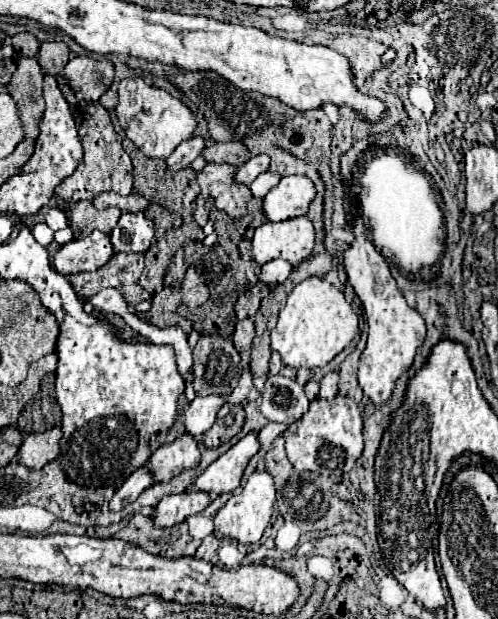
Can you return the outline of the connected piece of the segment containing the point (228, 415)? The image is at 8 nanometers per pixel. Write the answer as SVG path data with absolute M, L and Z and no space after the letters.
M225 404L219 414L215 424L211 426L211 430L207 430L205 434L205 446L207 448L219 448L221 444L229 442L235 434L241 432L245 424L245 410L241 404Z

